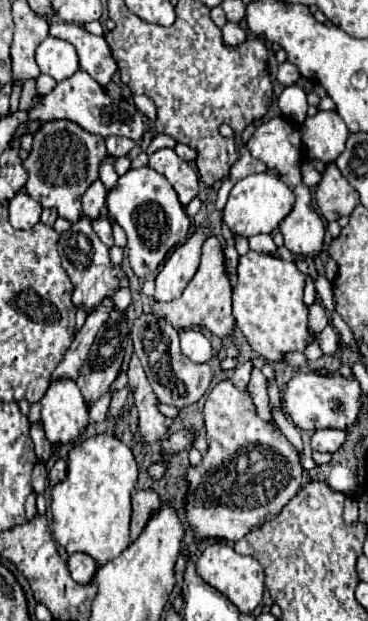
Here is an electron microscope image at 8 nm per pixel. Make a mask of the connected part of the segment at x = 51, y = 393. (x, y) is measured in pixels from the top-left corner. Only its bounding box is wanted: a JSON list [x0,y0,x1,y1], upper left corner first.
[42,380,88,446]

